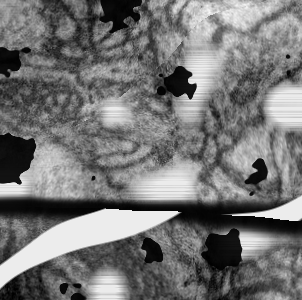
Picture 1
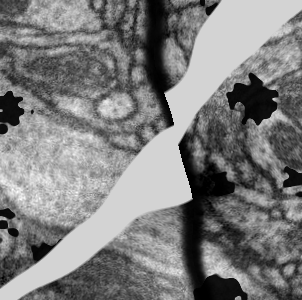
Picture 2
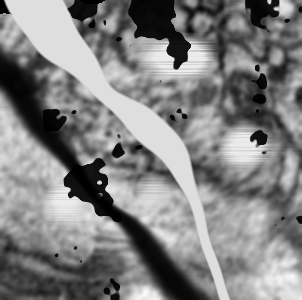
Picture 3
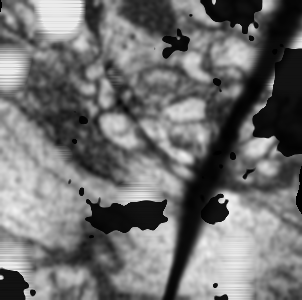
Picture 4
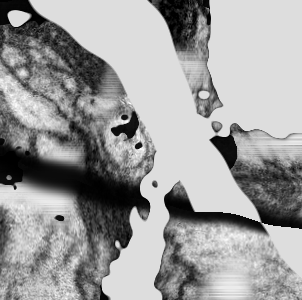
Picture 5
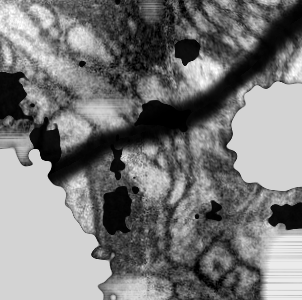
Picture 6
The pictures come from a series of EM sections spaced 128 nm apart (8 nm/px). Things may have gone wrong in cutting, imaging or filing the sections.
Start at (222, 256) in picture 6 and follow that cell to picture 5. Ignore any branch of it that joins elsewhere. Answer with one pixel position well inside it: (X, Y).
(194, 298)

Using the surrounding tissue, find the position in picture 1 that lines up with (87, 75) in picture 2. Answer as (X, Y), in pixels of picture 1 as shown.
(55, 99)

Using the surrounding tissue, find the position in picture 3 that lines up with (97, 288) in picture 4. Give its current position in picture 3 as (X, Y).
(52, 279)

